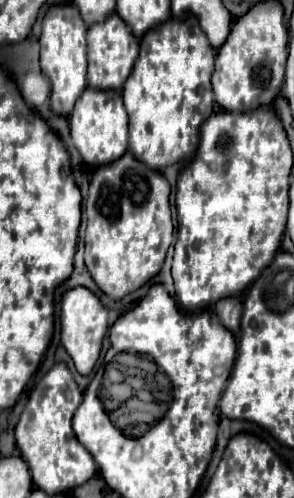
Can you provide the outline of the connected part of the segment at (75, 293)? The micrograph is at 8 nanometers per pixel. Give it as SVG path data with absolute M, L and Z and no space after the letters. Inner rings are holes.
M76 286L76 290L66 290L62 294L62 312L60 312L60 334L62 334L62 346L66 352L72 356L74 366L80 374L90 374L94 368L100 350L102 350L102 340L108 330L108 310L102 306L102 302L92 294L90 290L84 290L82 286Z

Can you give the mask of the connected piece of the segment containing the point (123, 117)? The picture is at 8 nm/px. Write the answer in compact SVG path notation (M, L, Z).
M86 86L84 94L76 100L76 110L72 110L70 134L86 164L102 166L118 160L128 150L128 114L124 110L120 92L92 90L92 86Z

